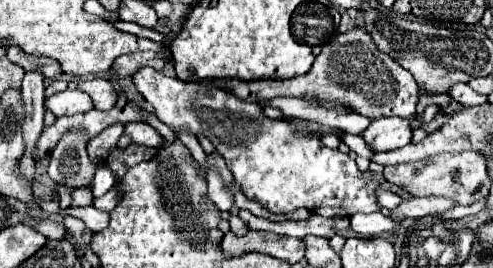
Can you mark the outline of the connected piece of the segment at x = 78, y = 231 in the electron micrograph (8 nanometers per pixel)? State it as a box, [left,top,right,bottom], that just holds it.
[64,216,86,239]

